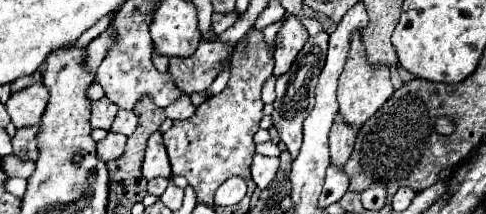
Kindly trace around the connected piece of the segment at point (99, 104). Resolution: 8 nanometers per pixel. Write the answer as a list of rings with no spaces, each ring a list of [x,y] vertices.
[[[105,96],[101,100],[95,100],[91,106],[91,126],[93,128],[103,128],[109,130],[113,124],[113,118],[117,114],[117,106],[113,106],[113,102]]]

